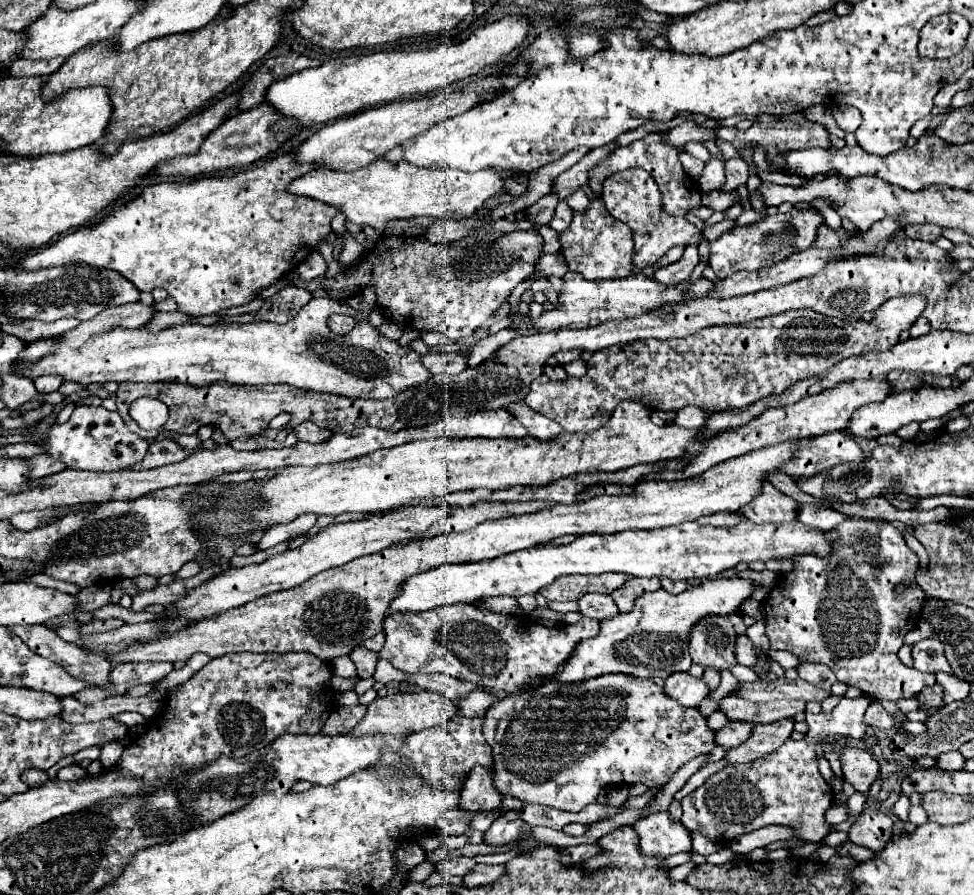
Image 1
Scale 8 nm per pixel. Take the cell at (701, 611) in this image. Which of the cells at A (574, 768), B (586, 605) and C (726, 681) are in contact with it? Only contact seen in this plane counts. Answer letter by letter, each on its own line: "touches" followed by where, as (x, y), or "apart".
A: touches (602, 675)
B: touches (610, 617)
C: apart

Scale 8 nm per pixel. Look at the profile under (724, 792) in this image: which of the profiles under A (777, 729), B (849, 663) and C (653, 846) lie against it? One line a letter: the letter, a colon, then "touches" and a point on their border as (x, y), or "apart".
A: touches (760, 757)
B: touches (868, 694)
C: touches (684, 826)

